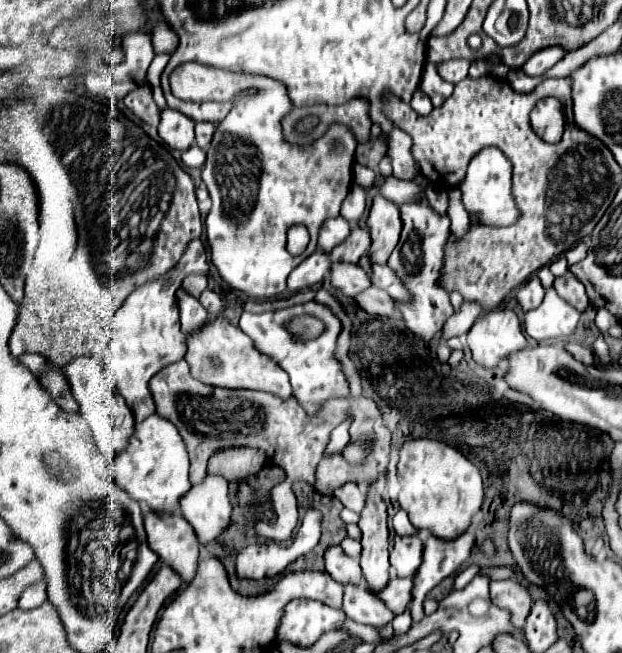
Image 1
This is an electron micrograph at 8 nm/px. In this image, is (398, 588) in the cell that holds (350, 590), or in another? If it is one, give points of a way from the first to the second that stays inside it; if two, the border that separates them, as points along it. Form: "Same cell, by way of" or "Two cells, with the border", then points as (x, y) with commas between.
Two cells, with the border (375, 593), (375, 595), (386, 606), (388, 606), (388, 608), (396, 616)

